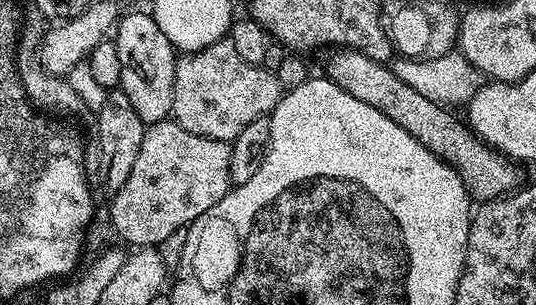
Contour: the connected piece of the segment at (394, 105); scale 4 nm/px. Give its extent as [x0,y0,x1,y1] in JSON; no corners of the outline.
[326,48,520,201]

